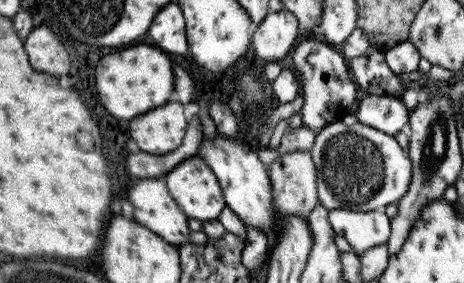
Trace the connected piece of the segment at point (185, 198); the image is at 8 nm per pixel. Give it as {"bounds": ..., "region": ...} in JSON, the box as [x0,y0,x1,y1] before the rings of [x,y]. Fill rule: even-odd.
{"bounds":[164,155,225,222],"region":[[[198,155],[184,159],[168,171],[164,177],[164,185],[187,218],[200,222],[210,221],[217,219],[221,209],[224,209],[225,203],[218,180]]]}

